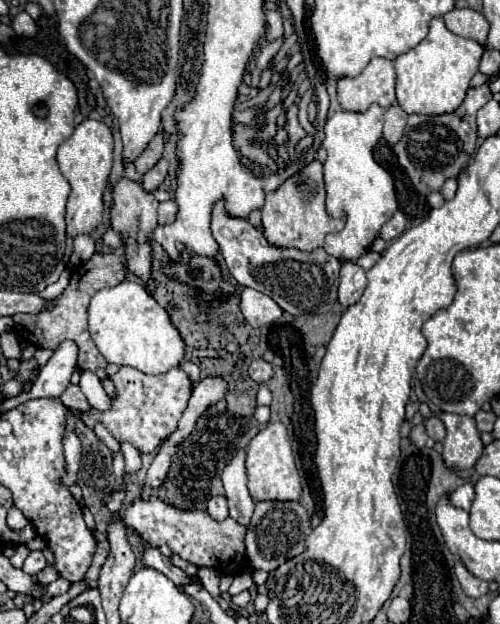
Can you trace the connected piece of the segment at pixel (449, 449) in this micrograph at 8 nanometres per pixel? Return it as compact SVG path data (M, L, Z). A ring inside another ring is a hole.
M440 413L438 417L444 421L448 431L444 439L444 451L442 451L444 465L448 469L458 467L454 471L472 469L484 449L474 417L452 415L452 413Z

